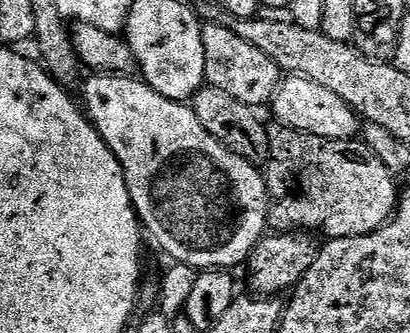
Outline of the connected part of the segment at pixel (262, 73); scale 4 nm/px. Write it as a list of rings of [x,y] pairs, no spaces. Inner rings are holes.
[[[210,23],[202,27],[202,46],[206,54],[204,78],[211,87],[224,91],[230,98],[247,106],[267,105],[275,96],[282,83],[281,70],[270,57],[262,54],[262,50],[258,50],[258,46],[250,46],[246,38],[238,38],[238,34],[220,24]]]

